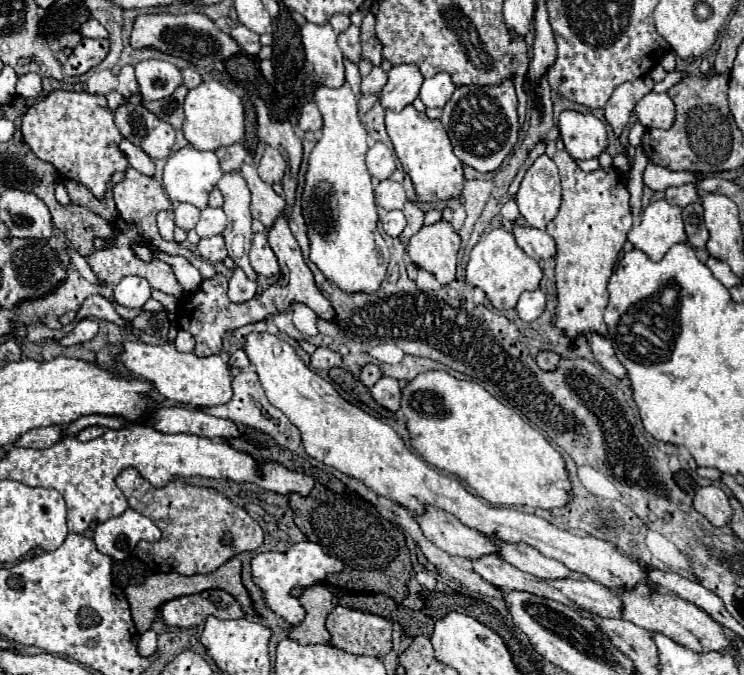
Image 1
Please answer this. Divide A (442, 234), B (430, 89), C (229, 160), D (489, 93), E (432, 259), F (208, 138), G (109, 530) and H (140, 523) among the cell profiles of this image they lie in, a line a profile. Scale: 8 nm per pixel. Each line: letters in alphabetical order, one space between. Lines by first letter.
A E
B
C
D
F
G H

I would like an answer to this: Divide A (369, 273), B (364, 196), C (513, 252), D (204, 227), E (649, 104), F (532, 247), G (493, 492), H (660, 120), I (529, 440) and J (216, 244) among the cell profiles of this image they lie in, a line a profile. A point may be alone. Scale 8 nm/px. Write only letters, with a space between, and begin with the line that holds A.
A B
C
D
E H
F
G I
J

